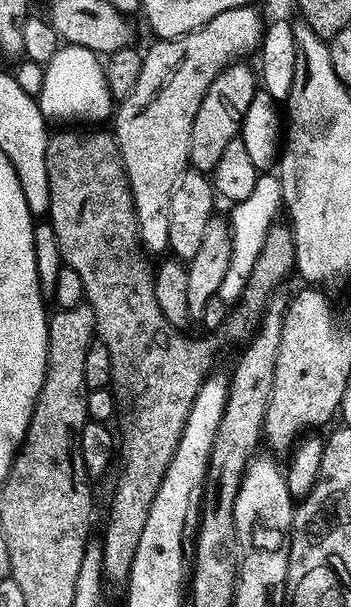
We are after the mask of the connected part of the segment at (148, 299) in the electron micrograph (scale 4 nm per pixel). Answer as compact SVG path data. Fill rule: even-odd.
M54 131L52 135L49 137L49 141L47 142L47 178L49 179L49 210L47 213L47 223L53 227L55 230L55 238L59 238L59 250L61 251L61 259L63 261L64 267L70 268L71 270L75 270L75 274L79 274L80 280L83 282L83 290L85 291L85 299L84 303L89 305L89 309L95 314L95 326L97 327L97 335L96 339L101 343L103 346L107 346L107 350L111 354L111 366L113 367L113 379L111 381L112 387L114 389L117 388L126 388L127 391L133 392L133 425L130 426L129 429L126 430L125 433L120 433L119 436L119 460L121 456L122 464L121 464L121 473L117 476L117 493L113 496L113 505L109 508L109 525L105 528L105 545L99 549L99 555L101 557L101 570L106 581L109 580L113 584L121 584L124 585L129 578L129 571L131 570L131 562L135 558L135 546L139 546L139 534L143 534L143 526L147 522L147 510L151 510L151 502L155 498L155 494L159 490L159 486L163 482L163 478L167 474L167 466L171 462L171 458L175 454L175 450L177 449L177 443L179 442L179 438L181 437L181 432L185 429L185 423L187 422L187 418L189 417L189 411L191 410L191 406L193 405L193 399L195 398L195 394L198 390L198 384L201 382L203 378L203 372L200 372L199 369L193 365L194 357L190 355L188 356L185 353L185 340L180 331L178 329L173 328L171 326L171 322L167 322L167 318L163 318L163 310L159 310L159 302L155 302L155 286L153 285L153 273L154 269L151 267L149 268L149 264L145 259L147 259L146 253L143 251L141 247L141 236L137 233L137 215L135 214L135 206L133 205L133 196L129 193L129 182L125 178L125 167L121 165L121 155L119 154L119 150L117 149L117 137L114 135L112 131L109 132L57 132Z

